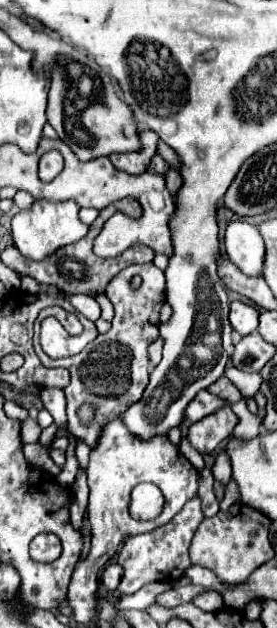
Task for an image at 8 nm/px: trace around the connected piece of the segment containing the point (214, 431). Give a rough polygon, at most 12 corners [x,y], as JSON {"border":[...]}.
{"border":[[230,407],[192,423],[188,439],[202,455],[232,435],[238,417]]}

